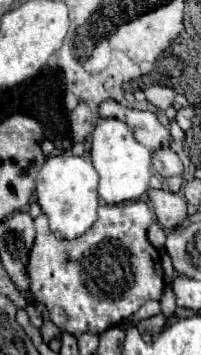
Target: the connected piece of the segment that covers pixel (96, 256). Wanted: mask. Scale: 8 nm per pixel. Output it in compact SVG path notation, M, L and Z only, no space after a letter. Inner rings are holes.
M130 201L120 205L102 205L98 209L98 219L94 225L80 237L66 241L54 237L54 233L48 229L48 217L40 215L36 223L36 241L32 247L30 263L28 263L28 275L30 275L30 287L34 293L34 299L42 303L54 325L62 333L70 333L74 337L80 337L82 333L100 335L106 329L128 321L130 315L134 315L146 301L154 299L160 301L164 291L164 279L162 279L162 265L160 265L160 253L158 249L148 241L148 227L156 221L153 210L144 201ZM86 281L94 281L94 293L88 289Z

